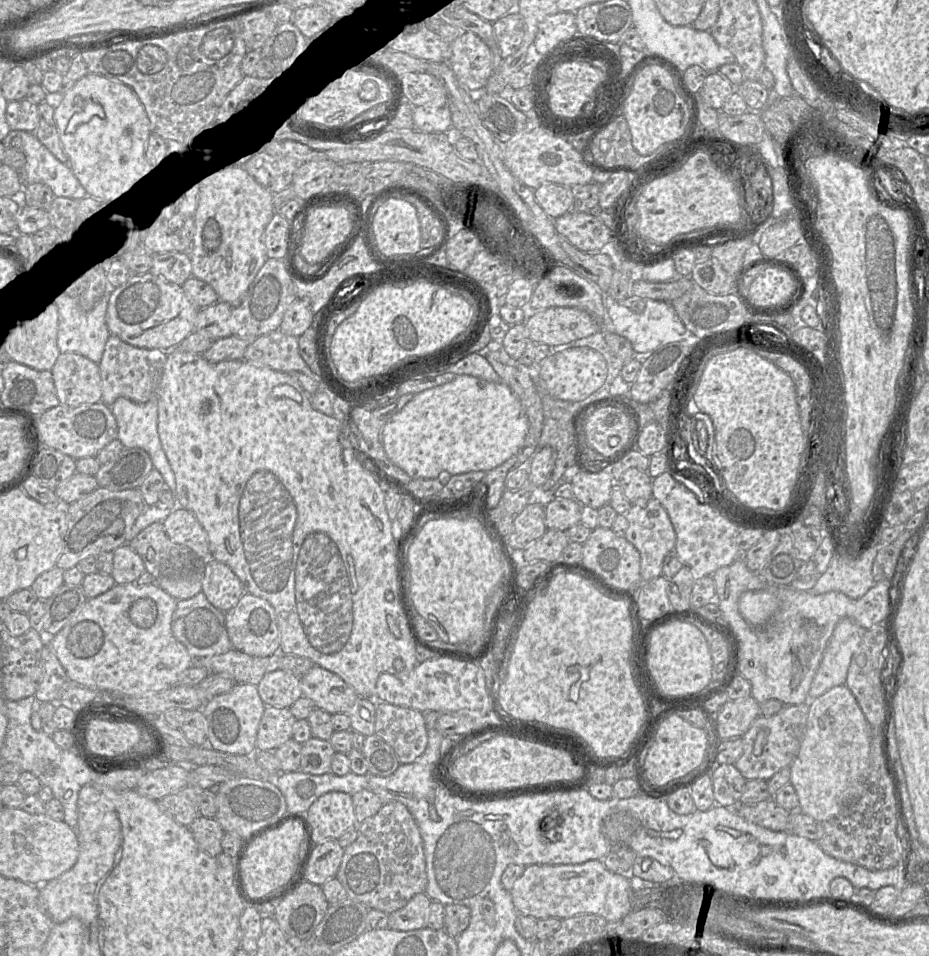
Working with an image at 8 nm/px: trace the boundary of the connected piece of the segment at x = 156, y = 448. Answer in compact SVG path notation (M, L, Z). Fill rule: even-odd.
M119 397L112 404L111 410L117 422L117 439L125 448L144 449L149 454L153 467L161 473L166 485L176 494L175 475L162 448L158 434L158 404L156 397L150 398L150 400L145 403L137 403L127 398Z

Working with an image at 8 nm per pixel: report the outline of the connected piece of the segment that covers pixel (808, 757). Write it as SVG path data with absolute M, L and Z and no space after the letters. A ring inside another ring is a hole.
M845 684L808 701L808 706L804 735L790 765L790 783L798 795L798 810L823 822L840 814L866 790L872 727Z

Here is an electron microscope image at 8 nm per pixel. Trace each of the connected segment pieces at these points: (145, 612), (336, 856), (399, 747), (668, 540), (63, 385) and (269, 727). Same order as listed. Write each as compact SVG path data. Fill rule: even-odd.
M156 582L145 585L116 583L105 593L88 599L80 612L57 634L47 637L48 643L68 678L85 687L92 690L115 691L130 696L158 693L177 685L181 674L195 663L195 659L172 632L172 616L178 601Z
M328 839L315 845L304 869L304 880L322 886L328 879L336 877L344 855L344 848L338 843L338 839Z
M377 701L375 734L395 751L401 764L410 764L428 745L423 712L385 701Z
M651 497L645 504L632 505L625 514L628 528L624 537L640 554L640 574L643 582L649 582L662 575L665 557L675 549L676 533L669 515L662 504Z
M62 352L51 369L60 404L77 407L102 399L99 365L85 356Z
M266 706L256 736L258 750L275 750L293 736L296 718L289 708Z

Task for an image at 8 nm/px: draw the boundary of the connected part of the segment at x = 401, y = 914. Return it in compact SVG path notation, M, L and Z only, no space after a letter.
M426 893L414 895L401 909L388 915L388 928L411 931L427 927L432 899Z

